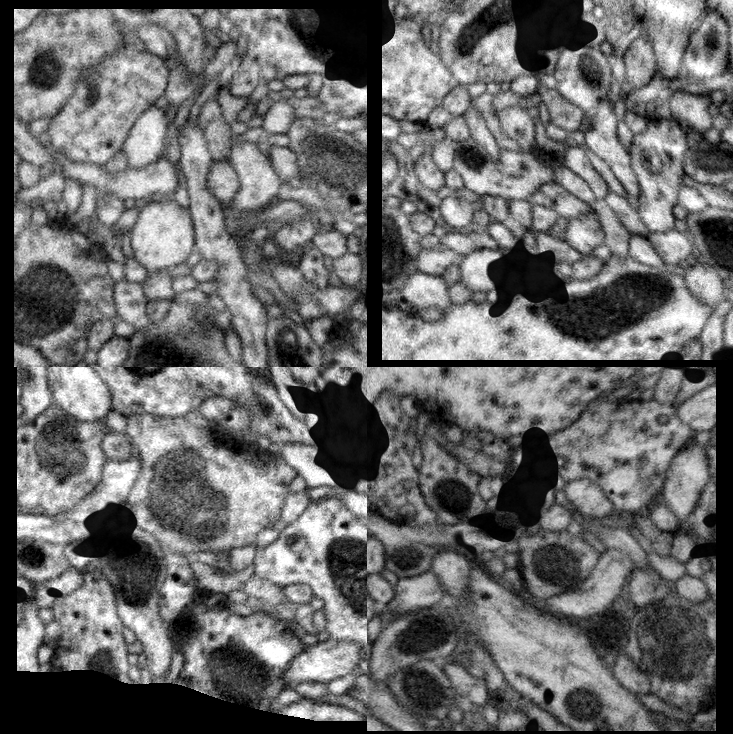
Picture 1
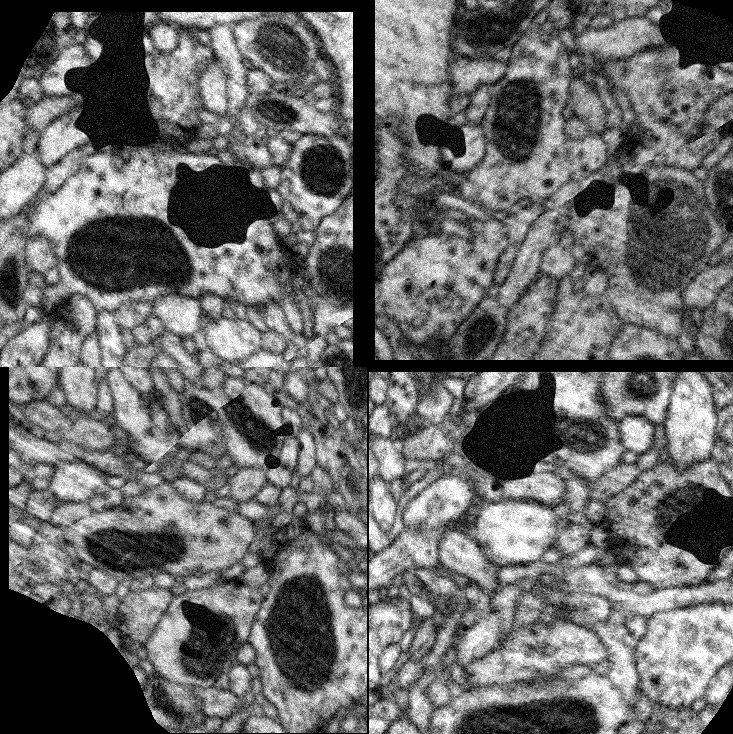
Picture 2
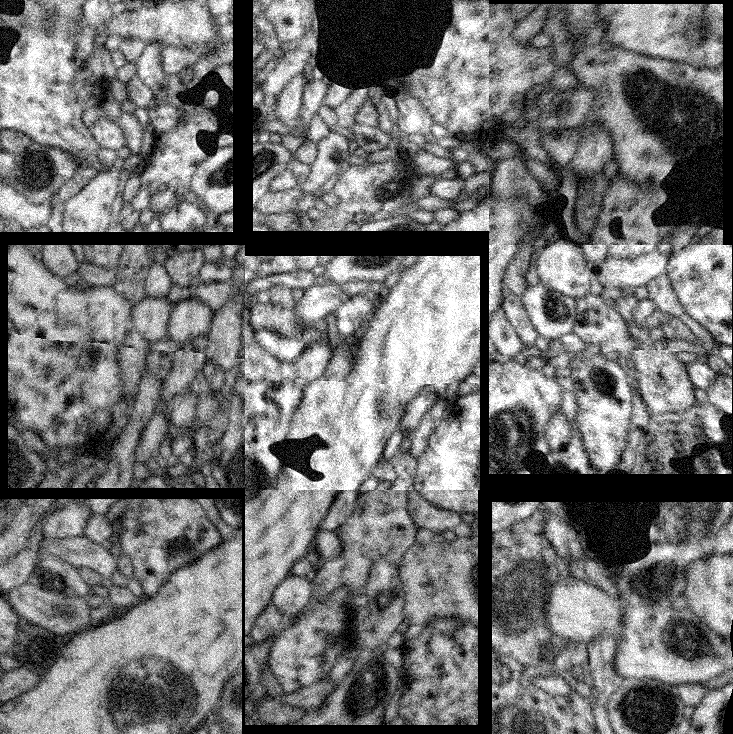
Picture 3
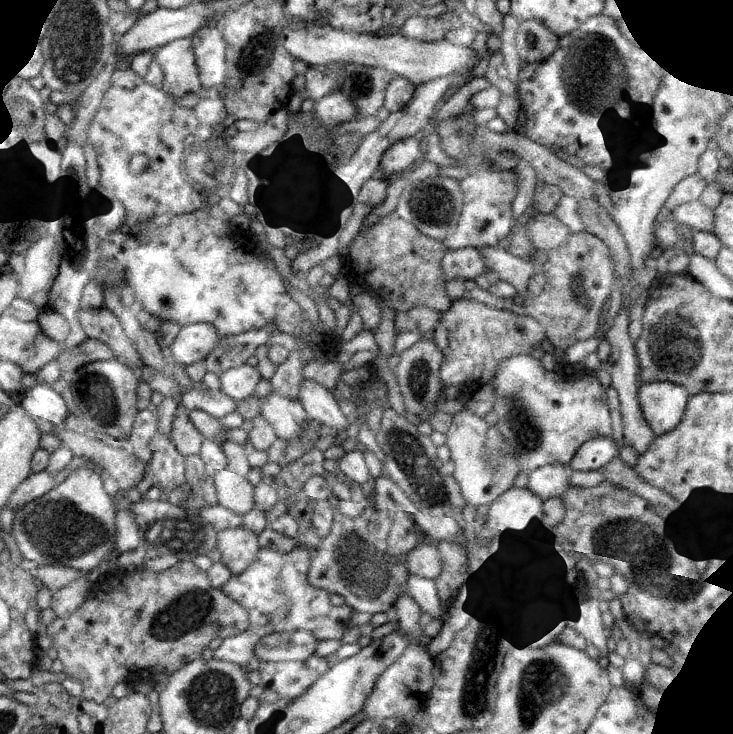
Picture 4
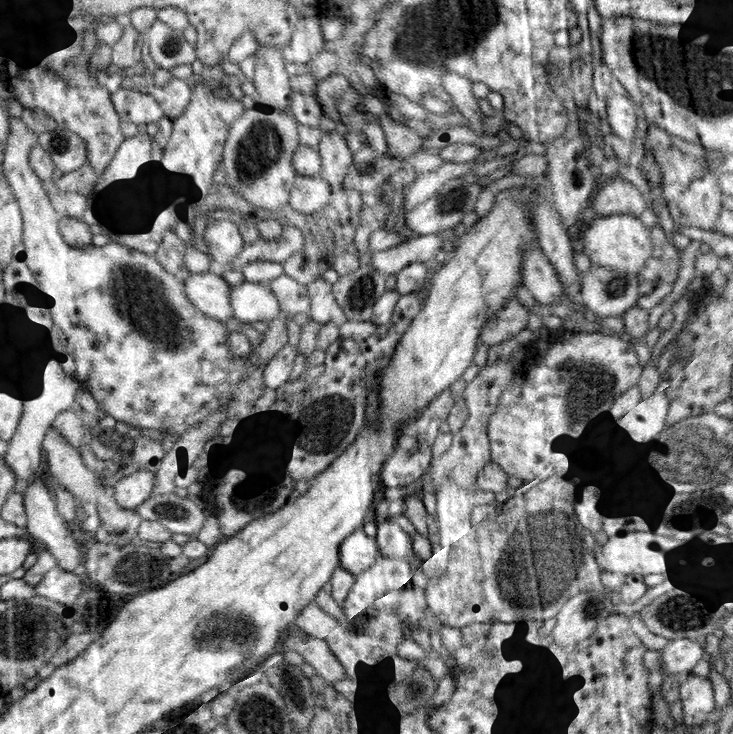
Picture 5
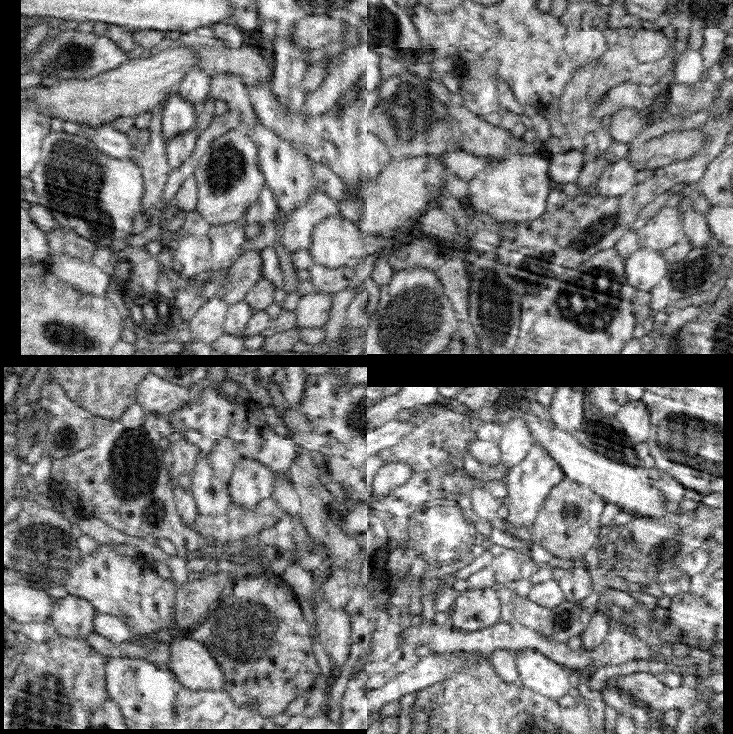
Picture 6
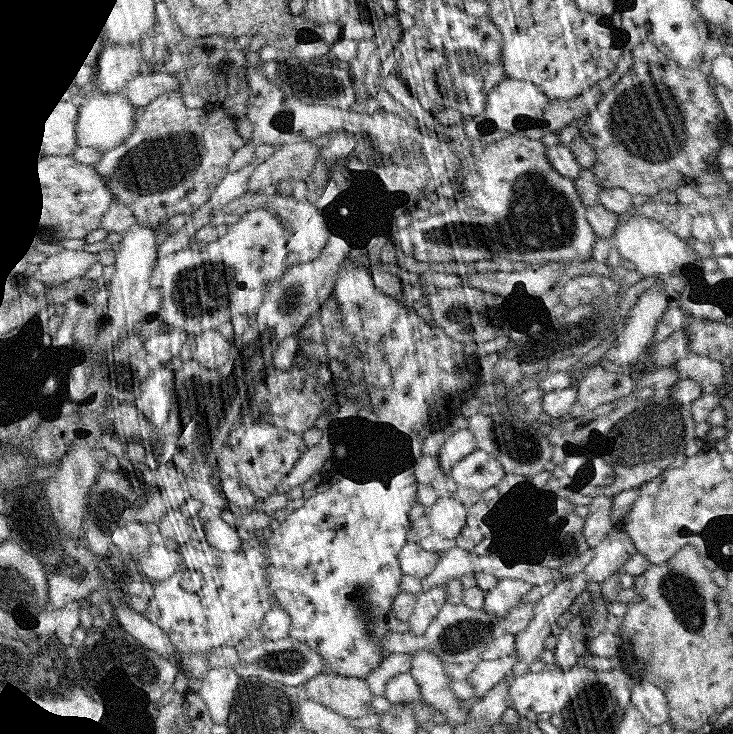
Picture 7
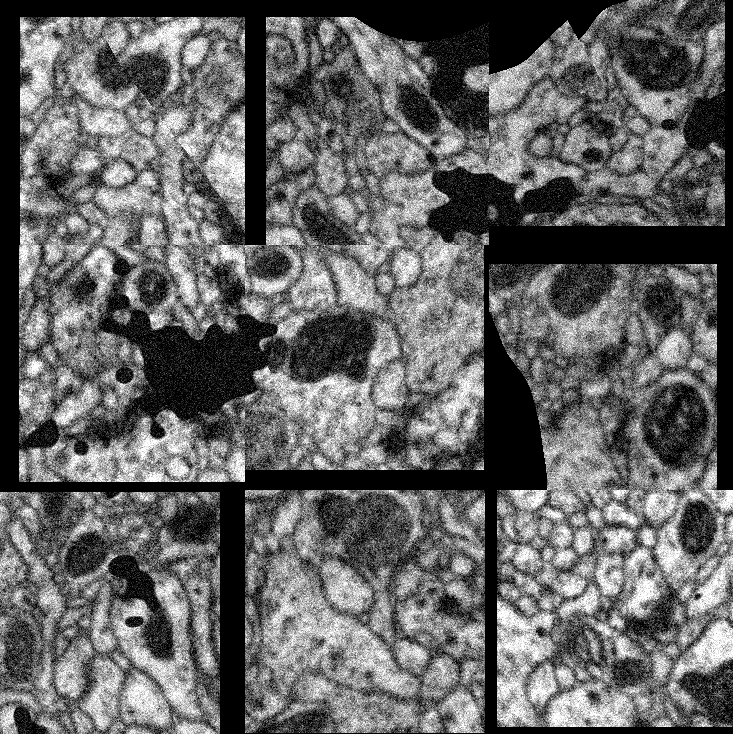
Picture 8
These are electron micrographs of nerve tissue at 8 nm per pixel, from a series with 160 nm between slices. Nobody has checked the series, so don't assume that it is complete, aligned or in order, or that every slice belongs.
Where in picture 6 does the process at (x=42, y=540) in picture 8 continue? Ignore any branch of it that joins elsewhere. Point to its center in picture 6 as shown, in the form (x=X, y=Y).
(x=561, y=623)

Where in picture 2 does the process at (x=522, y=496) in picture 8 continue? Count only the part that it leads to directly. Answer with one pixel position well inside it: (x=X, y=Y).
(x=231, y=338)

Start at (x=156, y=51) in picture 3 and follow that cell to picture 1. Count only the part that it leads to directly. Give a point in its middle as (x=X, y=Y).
(x=582, y=77)

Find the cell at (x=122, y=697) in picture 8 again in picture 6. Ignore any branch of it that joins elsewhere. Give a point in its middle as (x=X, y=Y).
(x=286, y=176)

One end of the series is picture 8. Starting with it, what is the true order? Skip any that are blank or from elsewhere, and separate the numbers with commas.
8, 6, 4, 7, 1, 2, 5, 3

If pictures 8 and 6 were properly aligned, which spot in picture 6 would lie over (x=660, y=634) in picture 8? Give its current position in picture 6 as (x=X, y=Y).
(x=151, y=244)

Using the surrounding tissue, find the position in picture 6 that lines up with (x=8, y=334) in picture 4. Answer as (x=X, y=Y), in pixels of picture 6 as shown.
(x=216, y=47)

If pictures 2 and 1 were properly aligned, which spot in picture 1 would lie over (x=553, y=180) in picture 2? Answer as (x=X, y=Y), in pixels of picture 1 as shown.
(x=297, y=539)

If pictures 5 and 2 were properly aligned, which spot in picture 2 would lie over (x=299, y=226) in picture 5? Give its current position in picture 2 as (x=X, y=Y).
(x=284, y=392)

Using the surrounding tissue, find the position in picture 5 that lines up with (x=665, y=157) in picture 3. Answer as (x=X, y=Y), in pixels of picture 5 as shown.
(x=685, y=103)

